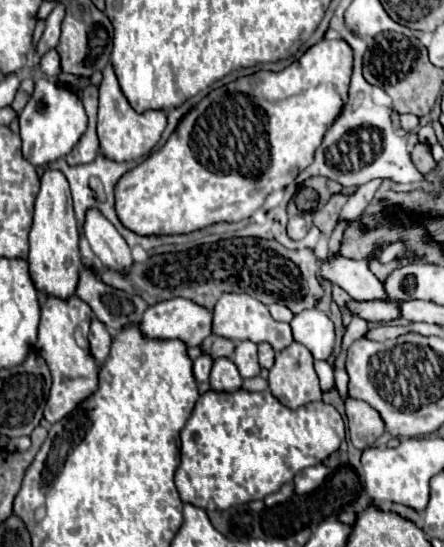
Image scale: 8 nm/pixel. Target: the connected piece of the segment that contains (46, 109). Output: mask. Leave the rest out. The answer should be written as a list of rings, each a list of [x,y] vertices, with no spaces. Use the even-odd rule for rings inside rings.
[[[36,78],[36,88],[20,112],[20,138],[22,138],[22,156],[34,166],[48,166],[50,162],[66,156],[86,130],[86,112],[78,94],[70,88],[64,88],[48,78]]]

